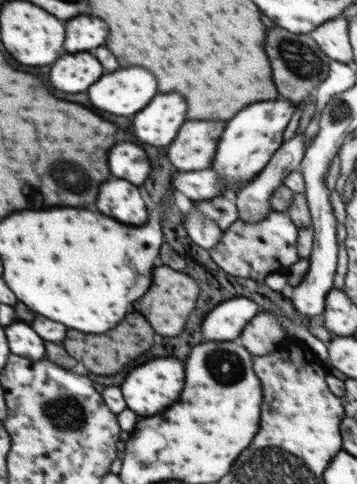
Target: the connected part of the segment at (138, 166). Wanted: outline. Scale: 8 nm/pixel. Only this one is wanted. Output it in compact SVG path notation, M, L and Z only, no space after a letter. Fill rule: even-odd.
M121 143L109 151L109 169L115 177L141 185L145 183L151 165L141 147L137 147L135 143Z

